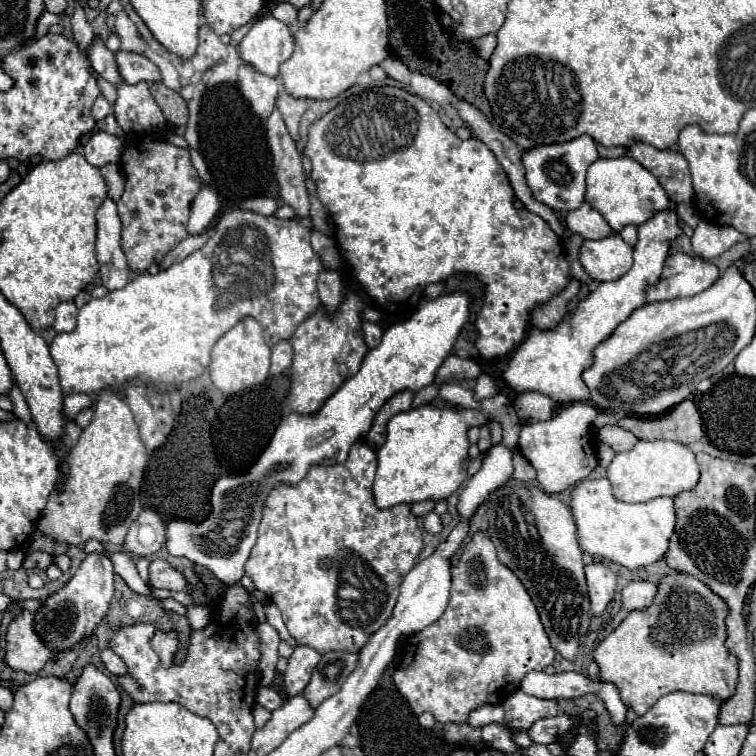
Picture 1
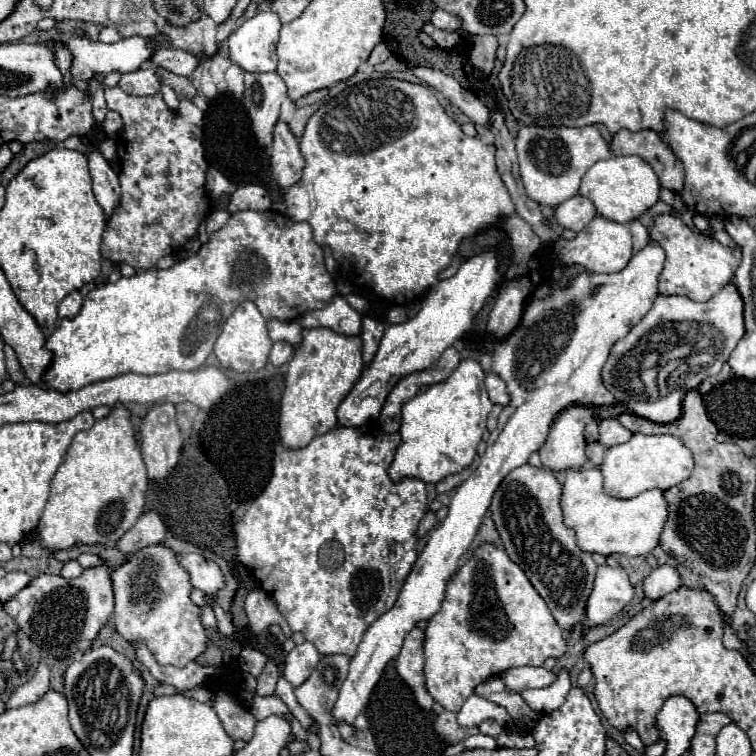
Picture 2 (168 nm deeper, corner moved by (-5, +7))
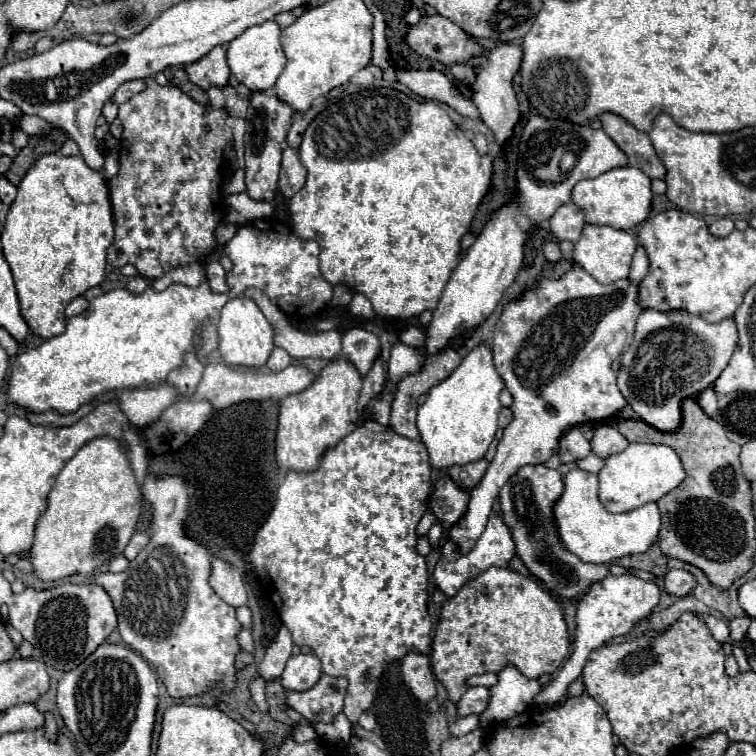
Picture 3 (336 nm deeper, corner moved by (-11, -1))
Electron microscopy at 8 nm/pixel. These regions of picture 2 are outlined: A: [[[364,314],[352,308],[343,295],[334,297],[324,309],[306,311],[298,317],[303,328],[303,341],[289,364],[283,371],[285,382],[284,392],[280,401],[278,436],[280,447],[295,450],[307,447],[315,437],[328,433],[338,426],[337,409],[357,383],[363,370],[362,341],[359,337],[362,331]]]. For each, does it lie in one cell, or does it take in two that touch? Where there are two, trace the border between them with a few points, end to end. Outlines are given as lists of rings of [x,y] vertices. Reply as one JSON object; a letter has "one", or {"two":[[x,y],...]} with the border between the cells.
{"A":{"two":[[303,329],[326,326],[339,334],[358,336]]}}

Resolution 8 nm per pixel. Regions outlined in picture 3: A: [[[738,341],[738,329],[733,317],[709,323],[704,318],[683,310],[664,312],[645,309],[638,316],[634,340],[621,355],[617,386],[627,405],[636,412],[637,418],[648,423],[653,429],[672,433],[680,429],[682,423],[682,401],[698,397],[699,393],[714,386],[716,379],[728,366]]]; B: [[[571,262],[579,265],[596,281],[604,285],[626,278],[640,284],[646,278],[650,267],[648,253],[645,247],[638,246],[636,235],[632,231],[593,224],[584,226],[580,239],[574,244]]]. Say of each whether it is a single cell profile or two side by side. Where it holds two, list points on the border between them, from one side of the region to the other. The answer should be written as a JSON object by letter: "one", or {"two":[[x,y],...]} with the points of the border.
{"A":"one","B":{"two":[[638,246],[633,252],[627,277]]}}

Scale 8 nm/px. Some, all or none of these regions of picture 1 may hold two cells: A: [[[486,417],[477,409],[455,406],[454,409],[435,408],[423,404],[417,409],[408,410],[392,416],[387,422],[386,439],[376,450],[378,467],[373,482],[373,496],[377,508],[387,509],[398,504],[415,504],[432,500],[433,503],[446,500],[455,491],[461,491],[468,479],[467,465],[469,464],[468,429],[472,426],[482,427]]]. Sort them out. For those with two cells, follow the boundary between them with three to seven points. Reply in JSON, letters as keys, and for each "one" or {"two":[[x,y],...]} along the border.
{"A":"one"}

